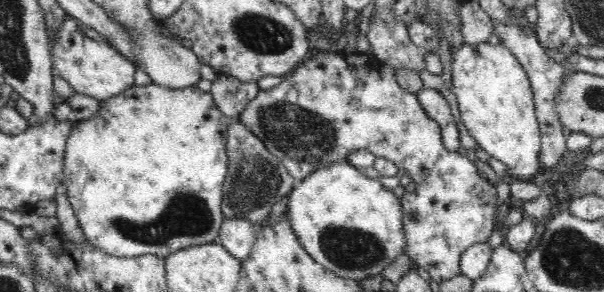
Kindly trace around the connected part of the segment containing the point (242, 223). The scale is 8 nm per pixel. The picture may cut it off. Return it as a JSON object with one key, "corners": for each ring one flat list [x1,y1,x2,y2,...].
{"corners":[[224,216,218,241,229,251,231,256,242,263,250,255,255,242,258,224,246,218]]}

